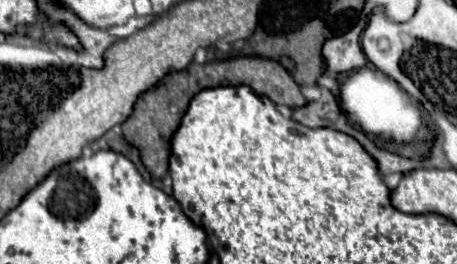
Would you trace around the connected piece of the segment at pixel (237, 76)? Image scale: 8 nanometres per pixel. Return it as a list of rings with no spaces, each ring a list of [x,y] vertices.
[[[238,57],[222,63],[208,63],[208,65],[190,65],[188,69],[180,73],[168,75],[162,83],[158,83],[154,89],[146,91],[134,107],[134,113],[128,121],[122,123],[124,137],[140,149],[142,163],[148,167],[152,177],[164,179],[168,175],[168,157],[170,157],[170,143],[180,127],[180,121],[184,113],[188,111],[188,105],[192,97],[204,89],[214,87],[238,87],[238,85],[250,85],[258,95],[270,97],[278,105],[286,105],[290,109],[298,109],[308,105],[308,99],[300,93],[298,83],[290,77],[290,73],[272,59],[262,57]]]

